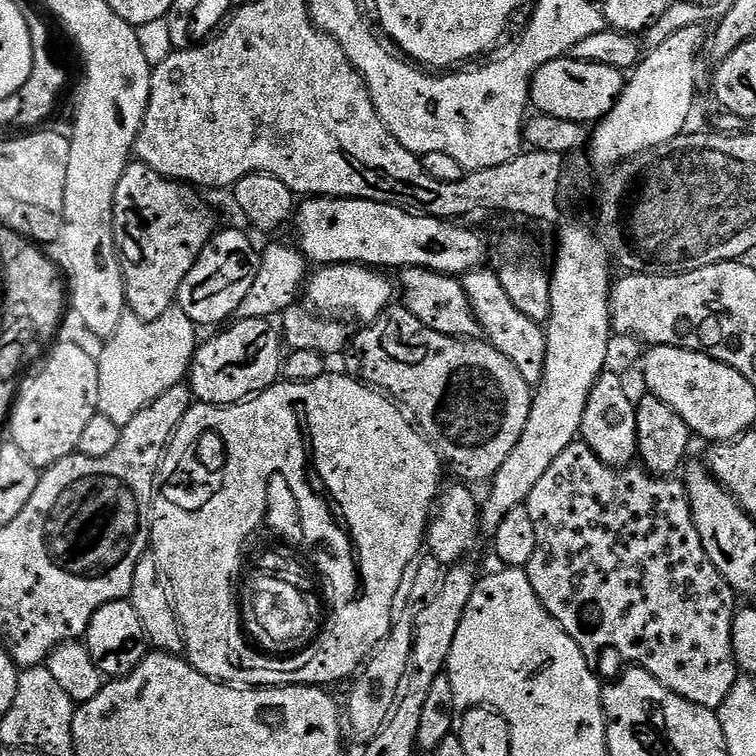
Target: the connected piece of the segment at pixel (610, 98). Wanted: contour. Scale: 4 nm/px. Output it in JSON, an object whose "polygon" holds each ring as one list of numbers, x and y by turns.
{"polygon":[[565,58,546,62,532,76,530,104,539,115,566,118,585,126,595,125,616,105,626,83,625,73,598,62]]}

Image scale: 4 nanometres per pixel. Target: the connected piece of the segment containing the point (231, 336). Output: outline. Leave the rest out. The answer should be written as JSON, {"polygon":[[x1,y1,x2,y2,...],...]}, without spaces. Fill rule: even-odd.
{"polygon":[[271,319,236,320,220,330,225,332,203,341,190,369,193,397,201,404,239,404,277,383,282,376,282,332,272,324]]}

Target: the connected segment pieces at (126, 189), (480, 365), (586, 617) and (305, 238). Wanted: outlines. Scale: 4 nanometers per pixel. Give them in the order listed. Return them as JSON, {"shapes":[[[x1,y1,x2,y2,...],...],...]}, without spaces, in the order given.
{"shapes":[[[139,162,129,163,122,174,122,182,118,182,118,190,114,194,112,225,116,247,123,260,124,298,131,315,153,320,162,318,162,314,169,312,177,303,186,274,190,274,194,262,198,262,202,250,217,231,218,225,211,210,203,208,195,194,197,195,189,185,179,180,168,180,162,174,150,170,150,166]],[[403,306,385,308,378,319,361,328,364,329,353,335,346,352,348,364,353,368,349,369,363,383,403,405,441,457,456,467,461,481,491,481,498,470,502,470,502,462,510,458,510,450,518,446,518,438,522,438,522,430,526,430,526,418,530,418,534,388,518,374,518,366,483,339,459,340,438,334,438,330,430,330,430,326,422,326,422,322]],[[577,442,566,446,558,458,550,465,550,470,542,474,538,486,530,490,526,506,530,510,530,519,534,521,534,531,538,543,534,546,534,554,530,558,526,569,530,578,530,586,534,586,534,594,546,606,546,610,556,619,558,626,584,652,584,655,592,658,595,652,604,652,607,648,613,648,621,652,628,659,629,665,637,668,645,668,662,686,666,686,674,694,686,698,703,708,718,710,722,702,726,702,726,694,730,694,730,688,734,686,738,675,738,665,734,654,734,642,732,631,734,630,734,618,738,611,738,593,736,589,722,578,718,566,710,562,710,554,706,554,706,546,702,546,702,538,698,538,698,526,694,526,694,514,690,510,690,498,684,489,683,479,669,478,666,476,653,476,651,472,640,466,616,466,606,463,590,446]],[[318,196,308,198,303,201,304,204,295,209,294,225,296,224,296,232,300,235,298,247,305,257,313,265,327,266,329,264,362,264,373,270,389,270,388,268,396,268,395,270,403,270,406,268,429,268,435,272,441,272,447,276,457,278,463,277,465,272,472,272,475,268,481,267,485,263,484,260,488,256,488,244,476,232,471,232,468,228,463,228,463,223,453,222,451,220,439,220,433,216,421,216,418,212,409,212,407,208,400,208,397,204,379,204,373,200,346,200,343,198,333,198,331,196]]]}

